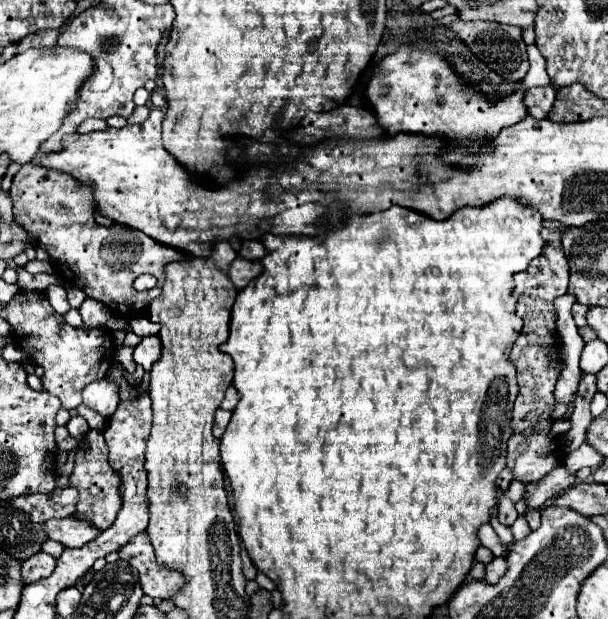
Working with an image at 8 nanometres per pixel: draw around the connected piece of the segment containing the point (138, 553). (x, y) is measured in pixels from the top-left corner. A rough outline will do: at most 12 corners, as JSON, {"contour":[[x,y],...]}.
{"contour":[[148,533],[118,549],[138,573],[142,591],[168,599],[186,583],[156,563]]}

